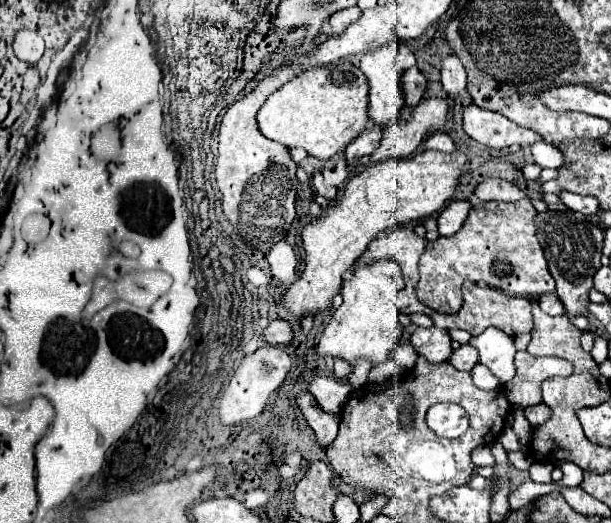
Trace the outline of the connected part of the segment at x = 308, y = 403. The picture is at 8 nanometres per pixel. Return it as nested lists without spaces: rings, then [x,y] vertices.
[[[308,391],[298,393],[296,405],[302,411],[304,419],[308,421],[308,427],[316,433],[316,439],[318,439],[320,447],[326,451],[328,445],[334,441],[334,437],[338,433],[338,417],[332,415],[332,413],[322,411],[322,409],[318,409],[314,405],[314,397]]]

